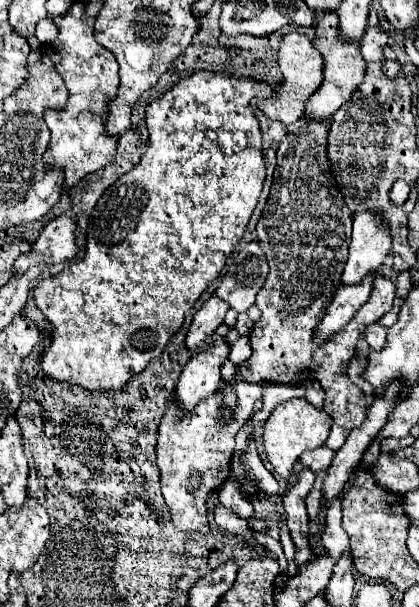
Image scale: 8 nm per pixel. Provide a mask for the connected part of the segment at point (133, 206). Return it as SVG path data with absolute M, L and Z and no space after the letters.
M194 72L192 76L176 82L170 90L166 90L160 98L152 100L146 108L146 124L150 132L148 148L142 154L138 166L134 166L128 174L124 174L118 182L114 182L98 200L90 224L88 224L88 234L86 234L86 254L84 258L75 261L70 267L65 268L50 278L44 278L38 288L34 290L34 302L46 316L46 320L52 324L54 334L48 350L42 354L42 370L58 382L70 382L84 386L88 390L118 390L122 388L134 374L142 372L146 364L152 358L158 358L170 338L180 330L184 324L186 312L196 304L200 294L206 290L208 282L220 276L226 258L234 250L234 246L240 242L248 220L258 204L258 196L262 192L264 176L266 176L266 162L262 154L262 134L260 134L260 124L254 114L254 108L250 106L250 100L256 96L254 82L234 82L236 78L224 76L220 72Z

